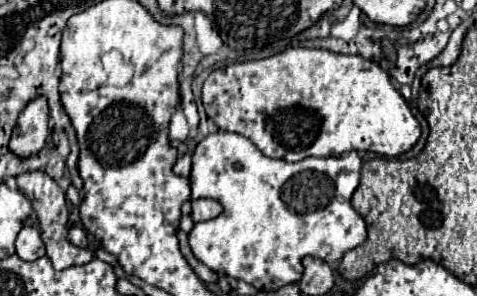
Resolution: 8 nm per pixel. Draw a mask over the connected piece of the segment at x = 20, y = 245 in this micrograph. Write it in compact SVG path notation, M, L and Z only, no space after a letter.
M23 227L17 237L17 255L25 261L35 261L45 255L45 245L35 227Z

